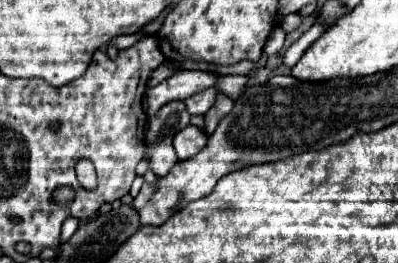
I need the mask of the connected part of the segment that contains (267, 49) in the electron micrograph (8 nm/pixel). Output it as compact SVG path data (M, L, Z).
M276 26L274 32L270 34L266 46L264 46L264 54L266 54L266 56L276 54L276 52L282 48L282 44L284 44L284 36L286 36L286 32L284 32L280 26Z

